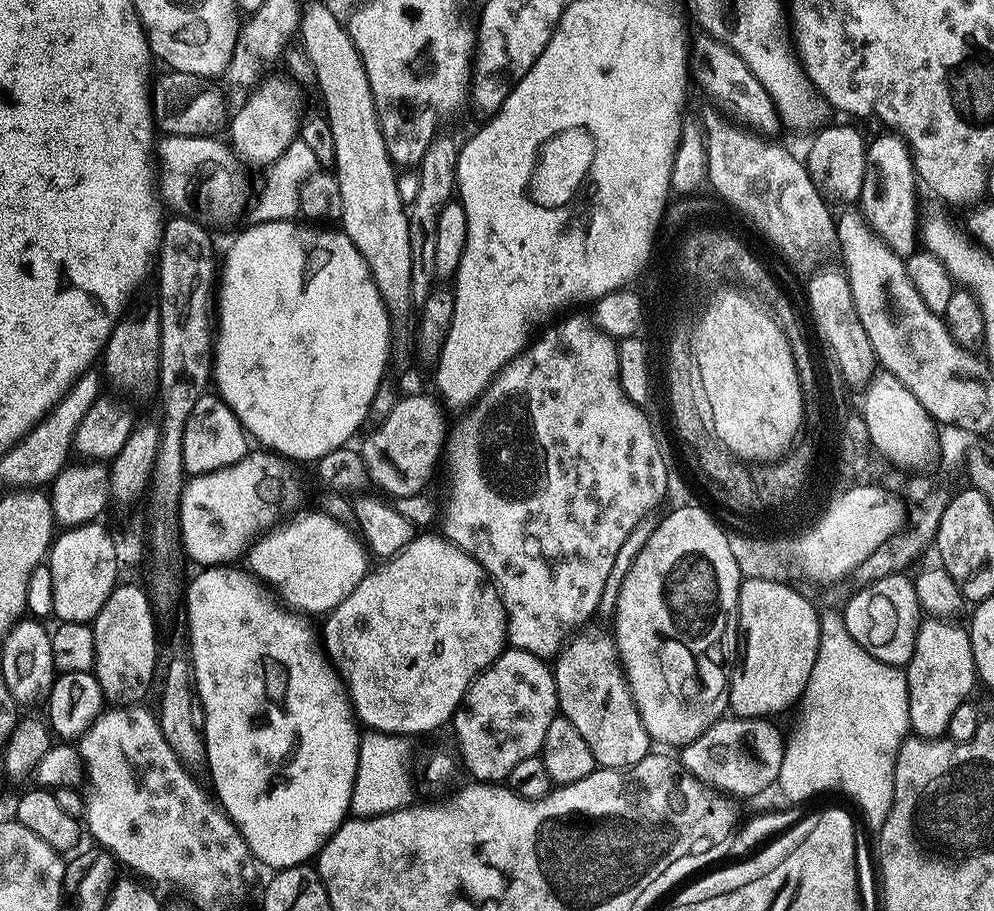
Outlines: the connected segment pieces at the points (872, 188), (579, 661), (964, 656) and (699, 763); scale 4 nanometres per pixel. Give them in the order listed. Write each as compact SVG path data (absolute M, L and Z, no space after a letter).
M884 134L866 144L866 170L862 178L862 190L858 212L865 225L881 239L894 254L905 258L918 251L918 220L916 224L916 188L918 177L912 167L912 153L904 139L895 134Z
M587 632L573 635L555 657L558 712L582 734L599 767L632 768L650 755L654 741L648 736L646 726L642 726L638 706L620 667L615 639L609 633L607 636L604 632Z
M925 619L916 635L914 654L906 666L908 727L923 740L939 740L947 733L954 710L966 703L972 687L978 684L967 627L956 626L947 620Z
M733 715L732 720L728 719L715 720L694 742L683 745L681 752L684 753L679 753L678 759L683 762L688 772L693 772L698 779L726 794L736 798L756 796L759 792L766 791L771 784L773 787L780 779L786 743L785 733L780 733L768 718Z

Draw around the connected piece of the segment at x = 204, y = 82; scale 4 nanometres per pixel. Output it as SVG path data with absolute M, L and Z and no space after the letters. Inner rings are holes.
M165 71L165 76L157 75L152 89L152 111L161 133L169 136L216 136L227 129L230 124L230 107L224 92L215 79L195 76L185 72Z

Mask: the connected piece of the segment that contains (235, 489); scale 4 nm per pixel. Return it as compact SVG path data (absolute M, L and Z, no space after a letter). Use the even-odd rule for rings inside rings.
M252 450L228 467L189 477L180 499L180 539L185 557L201 567L237 563L256 540L297 511L300 480L291 467L295 468L275 452Z

